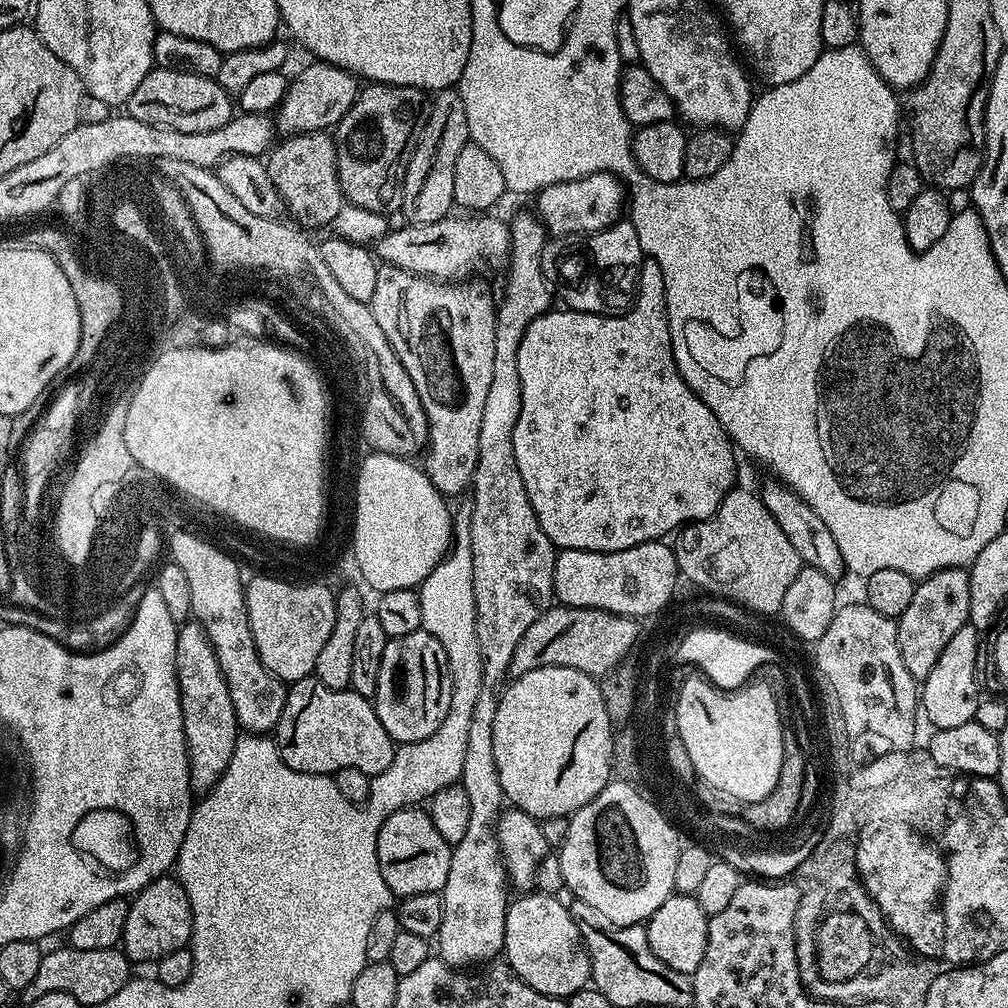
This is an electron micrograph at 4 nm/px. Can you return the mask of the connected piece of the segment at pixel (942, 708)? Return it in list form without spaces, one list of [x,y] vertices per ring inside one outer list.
[[[970,623],[964,624],[962,630],[958,630],[958,634],[954,634],[954,638],[950,638],[950,642],[943,648],[934,670],[930,670],[930,674],[922,681],[918,704],[922,709],[923,719],[925,716],[933,724],[931,726],[933,729],[963,726],[965,722],[976,718],[978,702],[982,698],[981,681],[978,679],[978,669],[981,667],[980,656],[982,660],[980,636],[982,636],[981,629]]]

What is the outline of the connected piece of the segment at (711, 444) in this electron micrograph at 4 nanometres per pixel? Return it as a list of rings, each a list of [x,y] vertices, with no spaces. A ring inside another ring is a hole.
[[[651,258],[645,259],[644,264],[640,267],[640,286],[634,307],[619,316],[595,316],[589,312],[573,312],[571,310],[556,311],[549,310],[543,312],[538,318],[534,318],[534,322],[530,322],[530,326],[526,326],[526,334],[522,334],[522,346],[518,346],[518,378],[522,378],[522,410],[518,414],[518,426],[514,426],[514,458],[518,462],[518,474],[522,474],[522,482],[526,486],[530,506],[534,510],[534,514],[538,518],[538,526],[542,526],[546,538],[550,538],[550,542],[560,550],[573,548],[587,552],[617,552],[618,550],[630,550],[630,546],[638,546],[651,540],[663,541],[667,532],[673,531],[672,533],[675,533],[685,524],[690,524],[694,520],[710,518],[718,510],[722,498],[726,498],[726,494],[737,483],[736,456],[738,457],[738,452],[732,441],[728,439],[728,435],[724,433],[724,427],[720,425],[718,418],[714,418],[710,406],[706,406],[706,402],[702,402],[702,398],[696,396],[694,390],[690,390],[690,386],[682,378],[676,360],[672,356],[672,335],[670,334],[668,311],[666,310],[666,282],[662,282],[662,270],[658,270],[658,262],[654,262]]]

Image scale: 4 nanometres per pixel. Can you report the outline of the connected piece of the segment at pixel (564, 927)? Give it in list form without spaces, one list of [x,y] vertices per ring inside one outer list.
[[[535,890],[517,895],[508,906],[503,950],[503,955],[508,956],[507,967],[524,983],[557,998],[567,998],[592,979],[588,951],[578,934],[578,926],[574,926],[574,918],[568,913],[568,904],[562,901]]]

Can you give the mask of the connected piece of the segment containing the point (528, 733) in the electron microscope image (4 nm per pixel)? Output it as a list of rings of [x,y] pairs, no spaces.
[[[550,666],[530,670],[530,674],[515,677],[498,696],[498,710],[494,714],[494,763],[498,765],[498,782],[502,782],[505,801],[511,807],[520,808],[539,821],[559,816],[571,817],[573,812],[590,803],[610,783],[614,775],[608,770],[608,720],[604,717],[601,695],[596,693],[596,688],[592,688],[592,684],[588,684],[587,674],[576,668]]]

